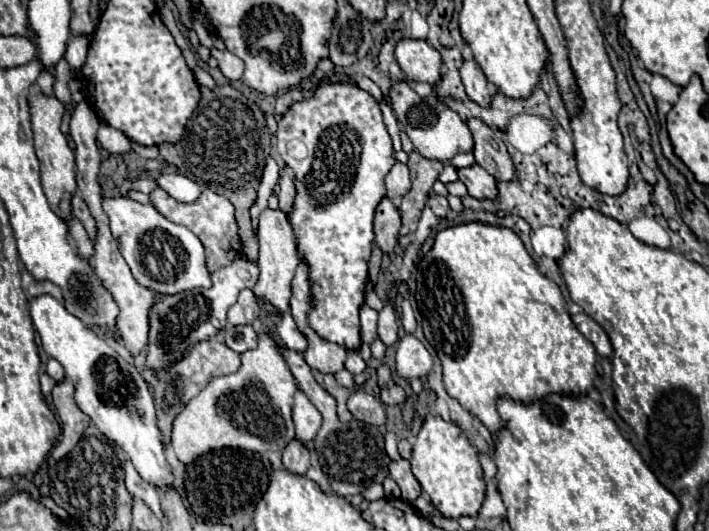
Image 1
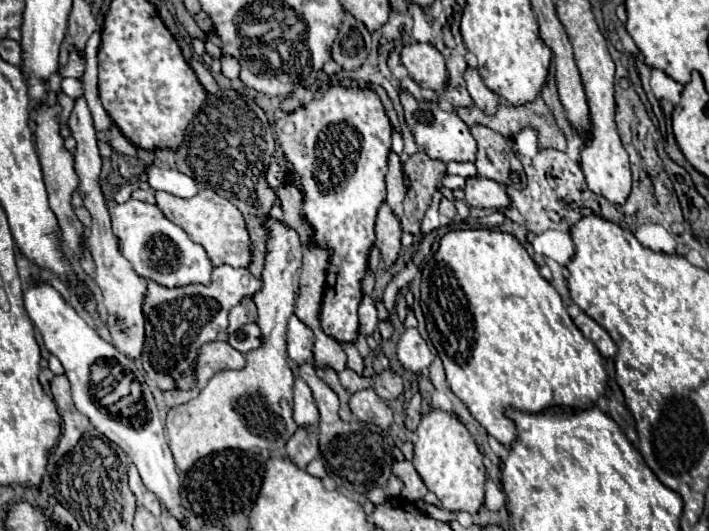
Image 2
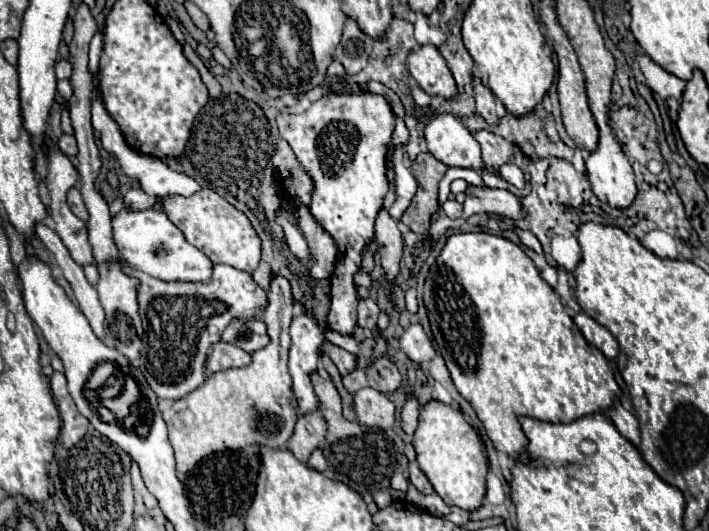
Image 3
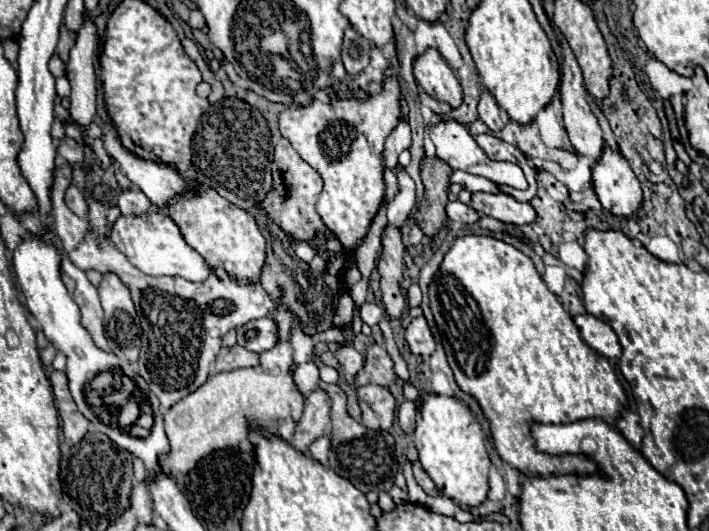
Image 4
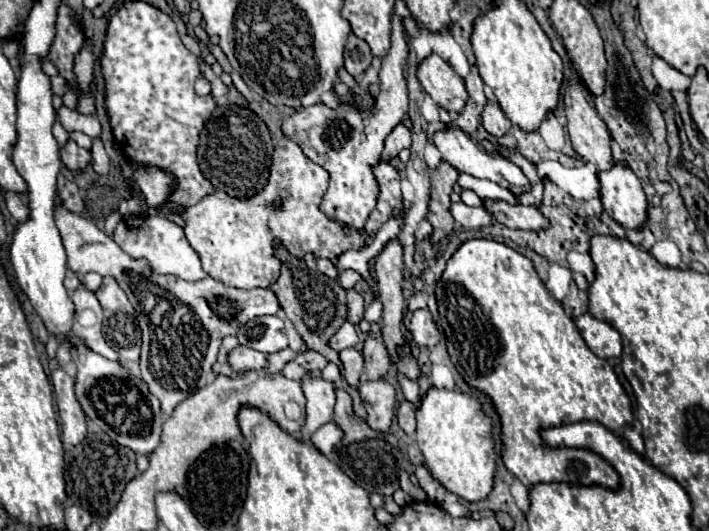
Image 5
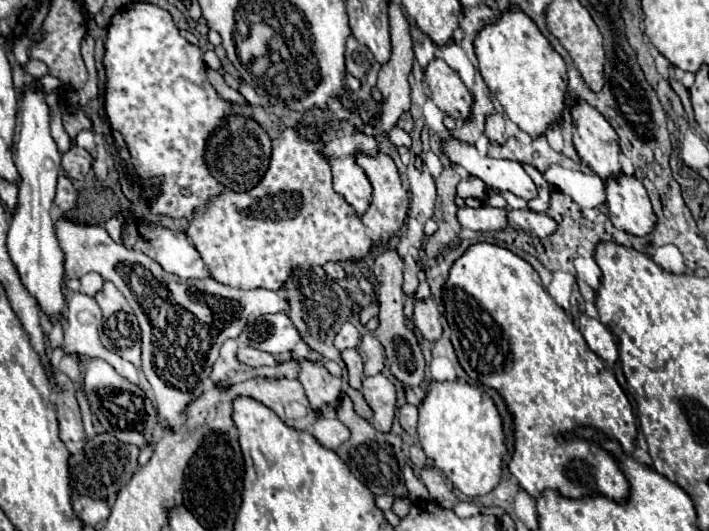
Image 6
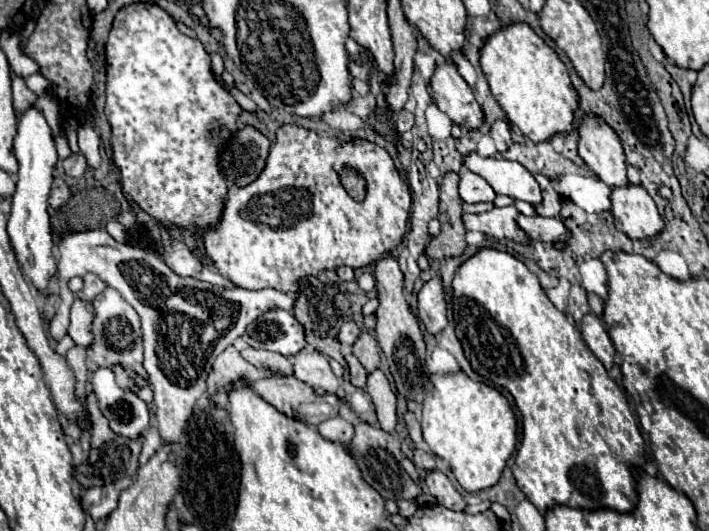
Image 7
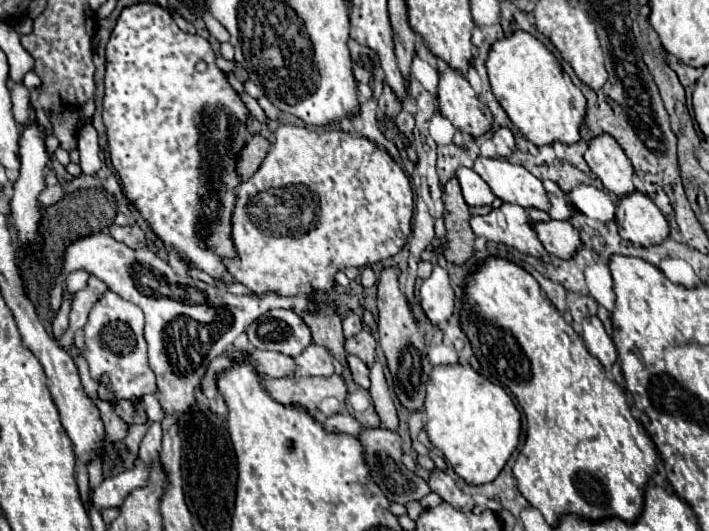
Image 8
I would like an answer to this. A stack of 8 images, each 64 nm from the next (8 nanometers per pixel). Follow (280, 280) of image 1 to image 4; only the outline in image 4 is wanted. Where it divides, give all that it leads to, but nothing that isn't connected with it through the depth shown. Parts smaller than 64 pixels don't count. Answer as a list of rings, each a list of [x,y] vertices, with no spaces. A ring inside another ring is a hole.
[[[276,306],[268,318],[276,324],[278,342],[272,350],[260,352],[260,364],[254,368],[238,368],[232,372],[218,372],[210,376],[196,392],[178,400],[164,412],[164,428],[170,440],[170,454],[162,460],[166,472],[188,474],[196,462],[214,450],[236,448],[248,440],[250,432],[264,438],[280,438],[290,442],[294,436],[296,422],[304,410],[304,398],[296,392],[290,376],[292,346],[290,346],[290,324],[294,314],[286,306]]]

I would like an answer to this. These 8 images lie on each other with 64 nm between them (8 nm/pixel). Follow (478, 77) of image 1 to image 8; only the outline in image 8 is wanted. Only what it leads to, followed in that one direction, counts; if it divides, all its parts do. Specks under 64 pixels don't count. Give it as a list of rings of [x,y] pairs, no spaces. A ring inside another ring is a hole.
[[[498,126],[492,134],[492,140],[496,144],[496,152],[504,158],[508,156],[508,152],[514,150],[514,136],[512,136],[510,128],[506,128],[506,126]]]

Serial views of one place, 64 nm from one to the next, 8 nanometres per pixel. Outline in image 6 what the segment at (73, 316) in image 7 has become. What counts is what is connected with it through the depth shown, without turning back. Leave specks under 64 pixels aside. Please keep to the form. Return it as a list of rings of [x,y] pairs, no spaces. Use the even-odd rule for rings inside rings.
[[[82,292],[70,294],[66,320],[68,320],[68,328],[64,332],[64,344],[62,344],[62,350],[66,356],[74,356],[74,354],[98,356],[98,358],[108,360],[128,380],[132,374],[136,374],[136,368],[130,362],[124,362],[118,354],[102,346],[100,336],[98,336],[102,312],[92,296],[82,294]]]

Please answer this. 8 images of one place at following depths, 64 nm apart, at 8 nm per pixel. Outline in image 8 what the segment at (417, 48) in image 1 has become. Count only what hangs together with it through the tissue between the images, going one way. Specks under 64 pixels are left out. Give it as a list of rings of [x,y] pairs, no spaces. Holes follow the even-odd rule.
[[[454,68],[440,72],[438,80],[438,108],[460,130],[470,136],[480,136],[490,130],[492,114],[476,98],[468,80]]]

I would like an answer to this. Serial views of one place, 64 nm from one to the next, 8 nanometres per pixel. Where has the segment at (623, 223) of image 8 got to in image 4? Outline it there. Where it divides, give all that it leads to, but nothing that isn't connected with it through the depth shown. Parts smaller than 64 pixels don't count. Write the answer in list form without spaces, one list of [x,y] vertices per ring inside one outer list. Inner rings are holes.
[[[604,144],[600,158],[592,166],[592,184],[598,200],[616,216],[630,216],[640,208],[642,190],[628,160]]]

